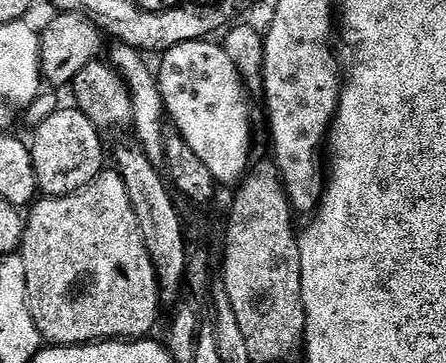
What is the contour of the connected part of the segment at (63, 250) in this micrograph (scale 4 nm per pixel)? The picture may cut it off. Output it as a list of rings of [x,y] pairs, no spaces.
[[[104,168],[102,173],[94,177],[89,184],[73,191],[64,197],[43,197],[30,206],[25,217],[23,231],[23,247],[21,256],[25,263],[25,283],[27,284],[27,302],[33,315],[33,323],[42,335],[44,342],[52,346],[86,345],[112,339],[143,339],[155,325],[159,317],[161,302],[159,300],[159,281],[155,277],[155,268],[151,262],[149,251],[145,247],[145,239],[141,239],[141,227],[137,223],[137,215],[133,215],[133,203],[129,203],[129,191],[125,191],[125,183],[114,168]]]

